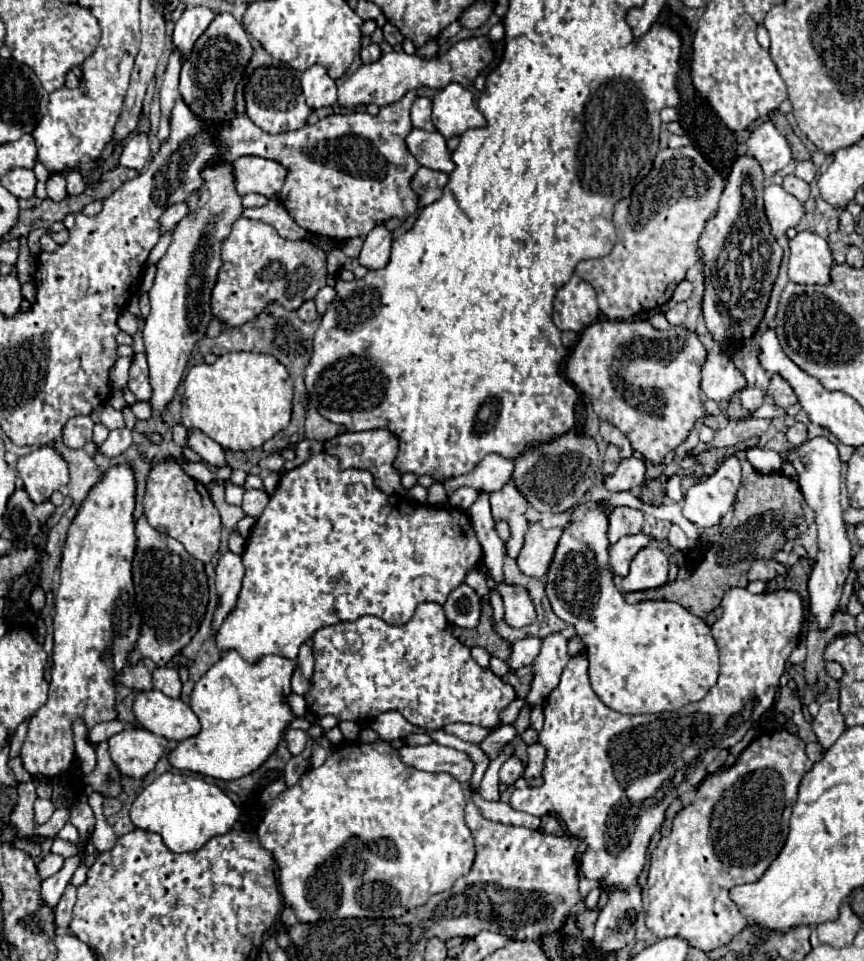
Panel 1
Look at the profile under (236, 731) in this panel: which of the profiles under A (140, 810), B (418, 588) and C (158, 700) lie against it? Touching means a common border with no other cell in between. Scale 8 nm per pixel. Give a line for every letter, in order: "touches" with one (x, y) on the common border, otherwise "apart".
A: touches (193, 774)
B: touches (259, 659)
C: touches (199, 725)

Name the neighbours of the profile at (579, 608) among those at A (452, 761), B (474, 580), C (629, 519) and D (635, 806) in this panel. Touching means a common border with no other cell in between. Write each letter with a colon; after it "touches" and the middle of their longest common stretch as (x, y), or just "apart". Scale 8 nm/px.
A: apart
B: apart
C: touches (607, 528)
D: touches (658, 712)

